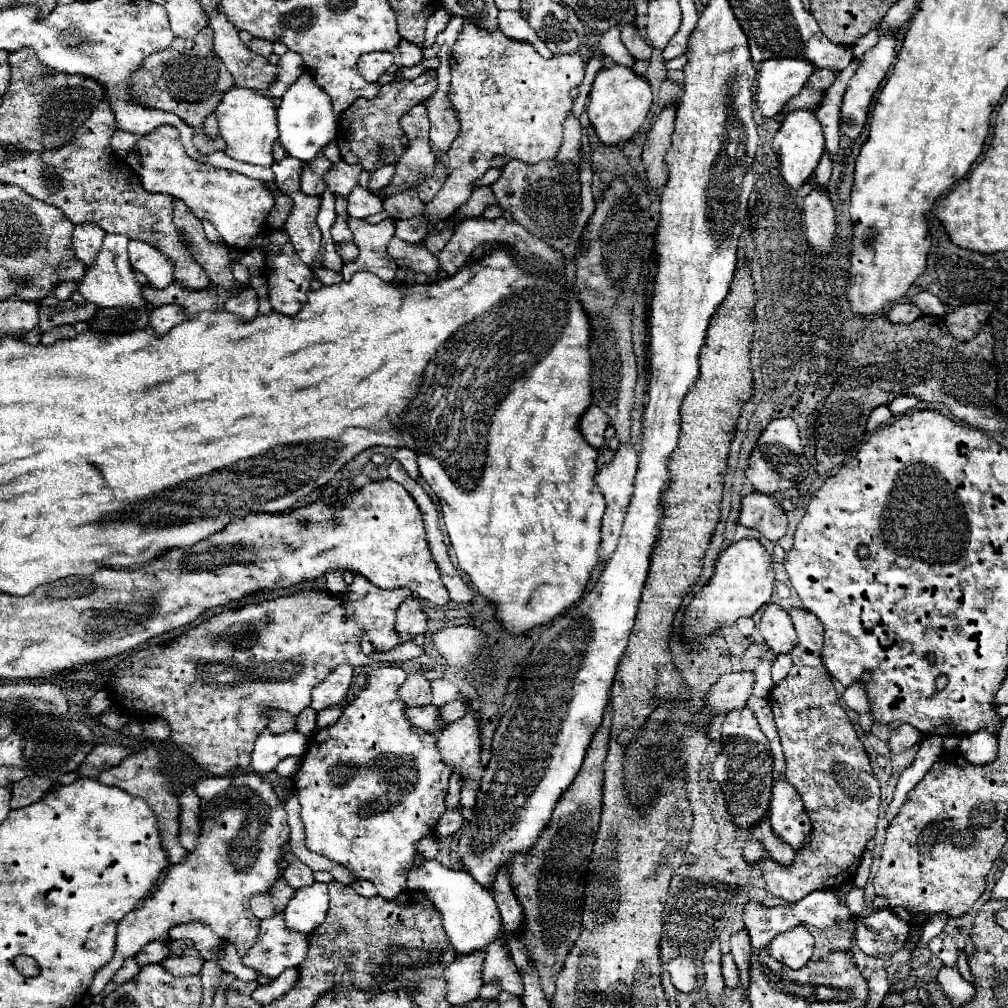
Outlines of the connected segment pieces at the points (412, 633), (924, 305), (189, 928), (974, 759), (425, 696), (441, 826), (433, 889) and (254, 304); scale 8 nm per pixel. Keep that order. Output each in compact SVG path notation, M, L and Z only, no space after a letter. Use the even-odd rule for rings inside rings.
M416 596L406 598L400 608L398 608L398 618L396 618L396 630L404 640L422 636L426 632L428 624L428 614L422 608L422 600Z
M920 292L914 300L914 304L924 312L924 314L930 314L930 316L946 316L948 314L948 308L930 292Z
M182 924L170 930L170 938L190 938L196 944L196 950L202 954L204 960L210 960L216 956L216 952L222 948L222 942L202 924Z
M988 732L968 734L960 740L958 752L976 766L986 766L998 758L998 740Z
M420 672L410 674L404 682L404 686L400 686L400 690L398 690L398 700L402 700L406 706L430 704L432 702L430 680Z
M446 810L434 828L434 836L436 838L448 838L460 830L462 822L464 822L464 818L458 810Z
M426 860L422 868L410 868L408 888L422 890L442 912L444 930L458 956L468 956L486 950L492 942L502 938L502 922L494 896L488 890L480 888L478 882L468 872L450 870L438 864L436 860Z
M252 288L248 290L242 290L238 294L234 294L226 304L224 304L226 312L232 312L232 314L238 314L242 322L250 322L256 318L258 314L258 296Z

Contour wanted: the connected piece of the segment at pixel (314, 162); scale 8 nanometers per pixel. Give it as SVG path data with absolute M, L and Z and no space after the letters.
M318 152L310 162L302 162L302 178L300 186L302 192L308 196L322 196L324 192L324 174L332 168L332 162L324 156L324 152Z

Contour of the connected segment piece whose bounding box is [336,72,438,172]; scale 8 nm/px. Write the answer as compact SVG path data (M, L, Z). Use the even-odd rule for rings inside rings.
M424 72L416 80L384 84L378 96L372 100L356 98L356 102L352 102L352 106L338 120L336 144L340 148L342 160L348 164L360 164L366 172L376 172L380 166L396 164L400 154L406 150L406 144L402 144L404 132L398 126L402 114L406 114L418 102L430 98L436 92L436 86L436 74Z

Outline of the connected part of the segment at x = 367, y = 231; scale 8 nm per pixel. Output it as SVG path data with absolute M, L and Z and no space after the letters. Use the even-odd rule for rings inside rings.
M350 218L348 224L350 230L354 232L354 242L360 248L360 256L356 258L356 262L344 264L342 268L344 280L348 282L352 274L368 270L376 274L380 280L392 282L396 274L396 264L390 258L386 258L386 244L395 235L395 222L392 220L391 224L391 219L387 218L378 224L368 224L364 220Z

